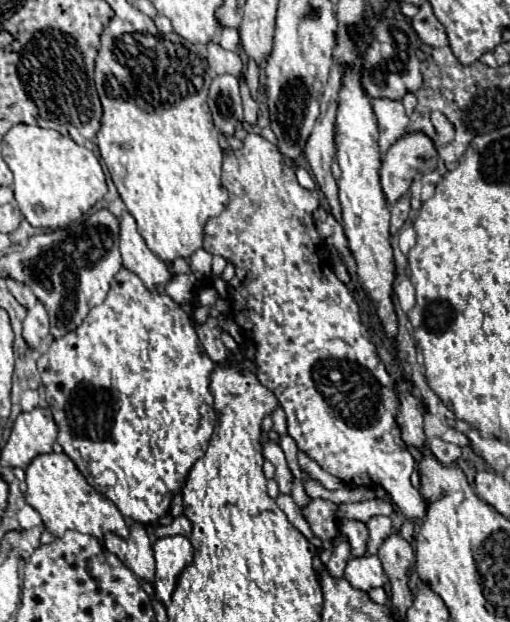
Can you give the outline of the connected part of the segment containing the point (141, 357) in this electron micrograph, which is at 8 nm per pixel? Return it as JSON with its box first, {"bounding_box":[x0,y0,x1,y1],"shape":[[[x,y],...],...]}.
{"bounding_box":[37,267,217,525],"shape":[[[121,267],[121,271],[113,277],[107,299],[101,305],[93,307],[89,311],[89,315],[85,317],[85,321],[73,333],[65,335],[63,339],[55,339],[51,343],[49,351],[39,357],[37,369],[41,373],[41,381],[45,387],[45,399],[49,403],[51,413],[53,413],[53,419],[59,427],[57,443],[73,459],[73,463],[87,477],[91,486],[95,487],[97,491],[101,491],[105,497],[109,497],[127,521],[137,521],[143,525],[155,525],[163,515],[167,515],[171,499],[183,489],[189,469],[193,467],[193,463],[197,459],[201,459],[205,455],[205,445],[211,439],[213,427],[217,421],[217,415],[213,411],[213,395],[209,393],[209,377],[211,377],[213,367],[215,367],[215,363],[209,359],[209,355],[205,355],[205,349],[199,343],[197,333],[195,333],[187,313],[169,295],[165,295],[165,293],[153,295],[143,285],[143,281],[133,271],[129,271],[125,267]]]}

